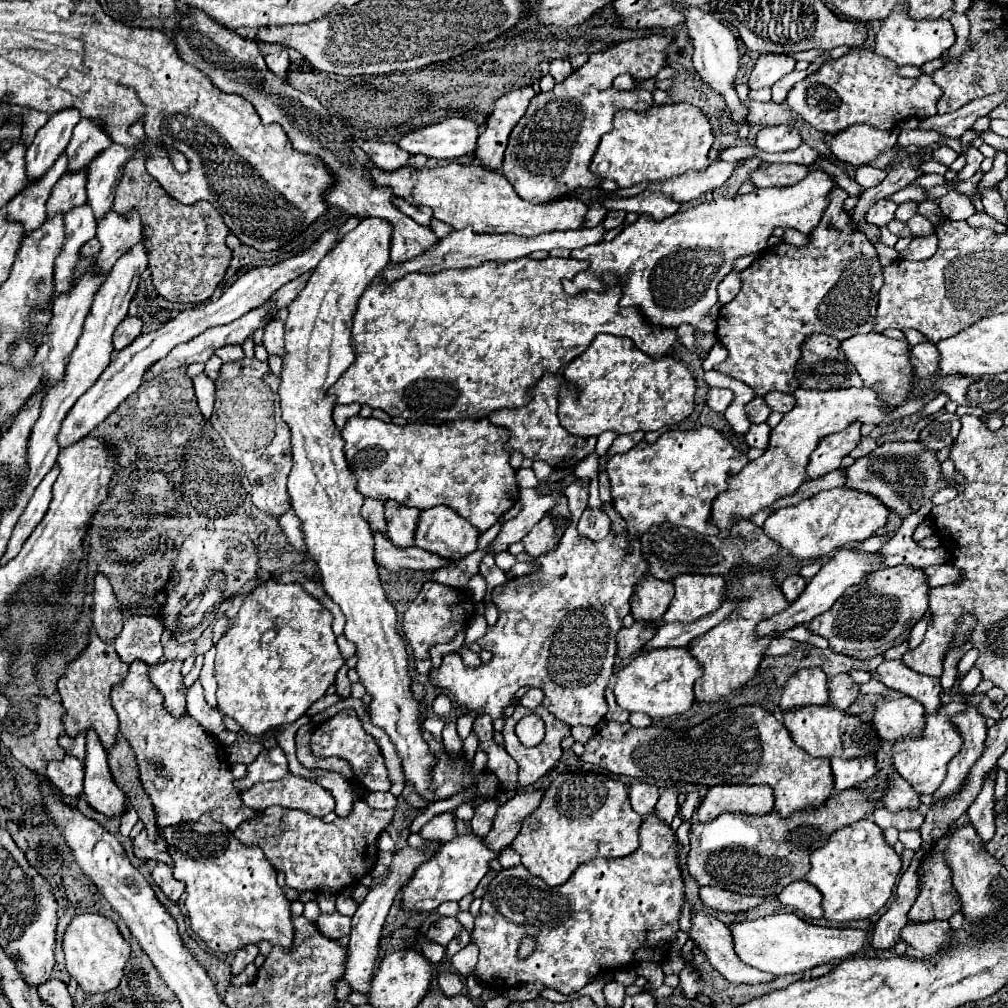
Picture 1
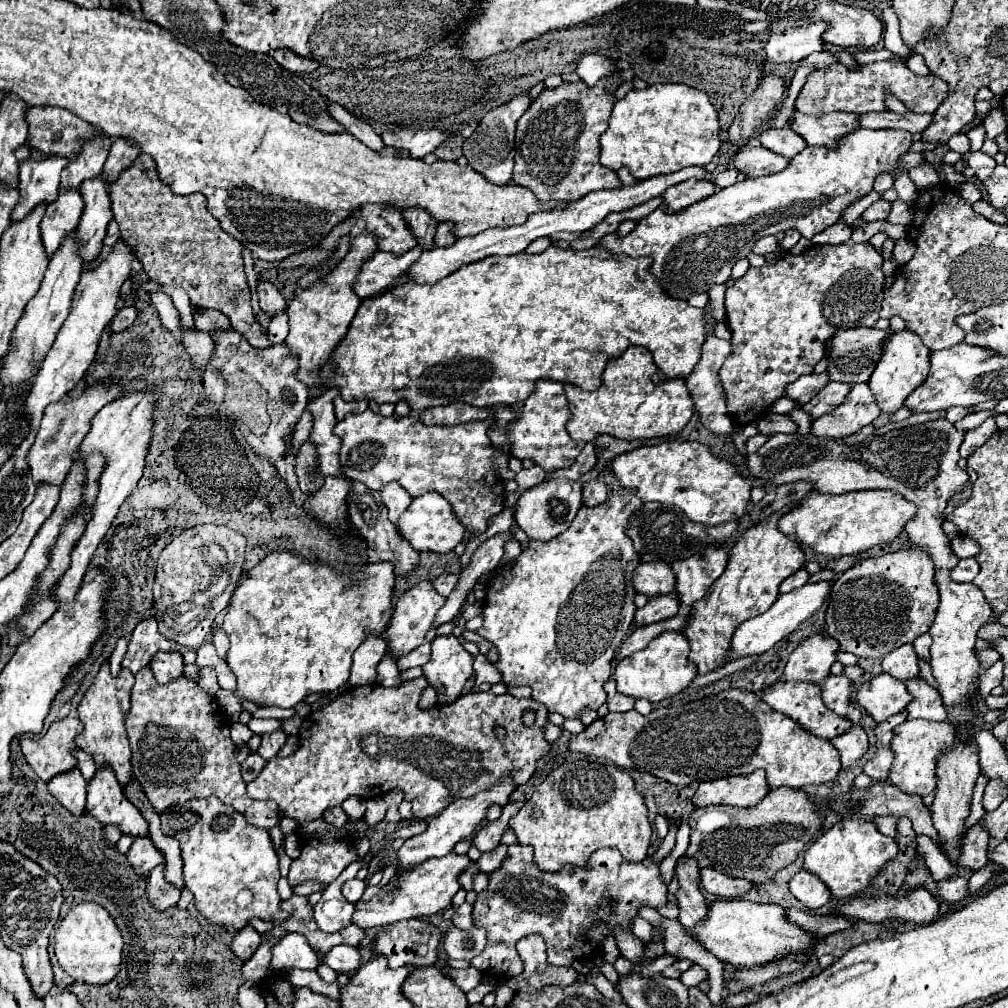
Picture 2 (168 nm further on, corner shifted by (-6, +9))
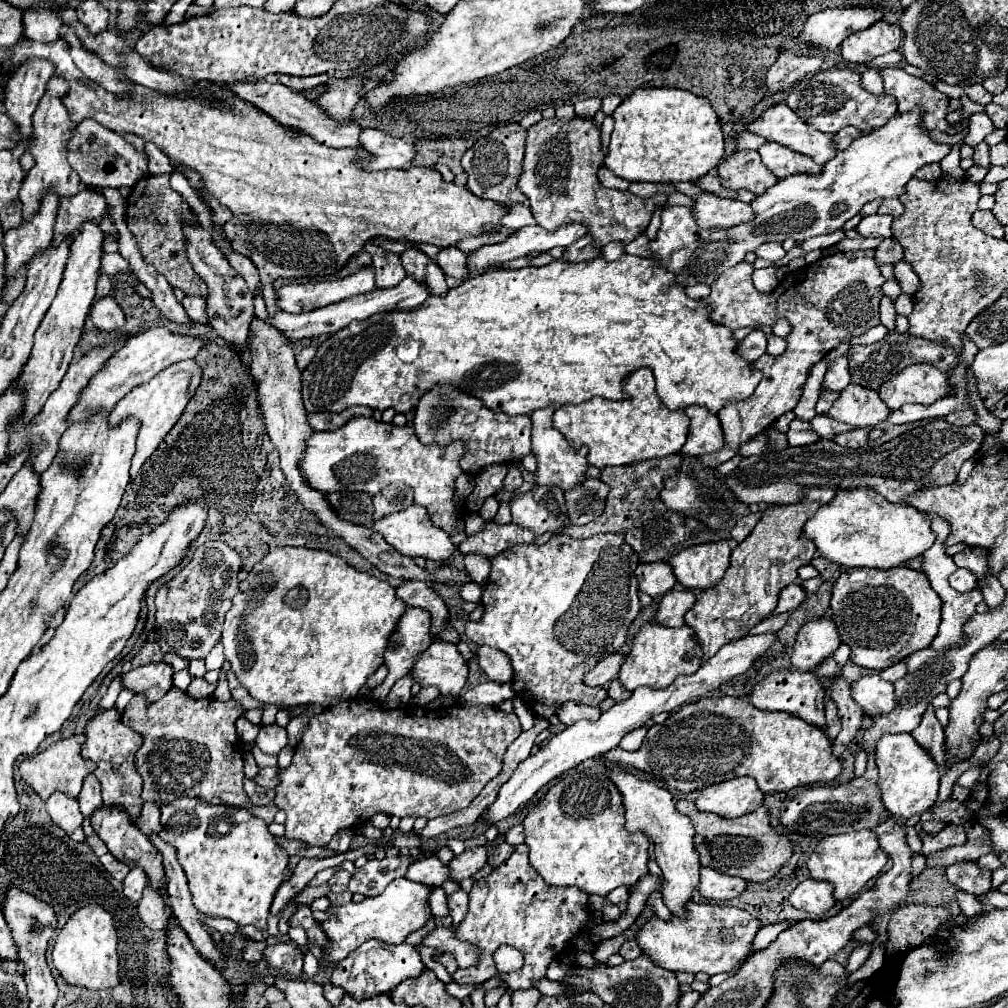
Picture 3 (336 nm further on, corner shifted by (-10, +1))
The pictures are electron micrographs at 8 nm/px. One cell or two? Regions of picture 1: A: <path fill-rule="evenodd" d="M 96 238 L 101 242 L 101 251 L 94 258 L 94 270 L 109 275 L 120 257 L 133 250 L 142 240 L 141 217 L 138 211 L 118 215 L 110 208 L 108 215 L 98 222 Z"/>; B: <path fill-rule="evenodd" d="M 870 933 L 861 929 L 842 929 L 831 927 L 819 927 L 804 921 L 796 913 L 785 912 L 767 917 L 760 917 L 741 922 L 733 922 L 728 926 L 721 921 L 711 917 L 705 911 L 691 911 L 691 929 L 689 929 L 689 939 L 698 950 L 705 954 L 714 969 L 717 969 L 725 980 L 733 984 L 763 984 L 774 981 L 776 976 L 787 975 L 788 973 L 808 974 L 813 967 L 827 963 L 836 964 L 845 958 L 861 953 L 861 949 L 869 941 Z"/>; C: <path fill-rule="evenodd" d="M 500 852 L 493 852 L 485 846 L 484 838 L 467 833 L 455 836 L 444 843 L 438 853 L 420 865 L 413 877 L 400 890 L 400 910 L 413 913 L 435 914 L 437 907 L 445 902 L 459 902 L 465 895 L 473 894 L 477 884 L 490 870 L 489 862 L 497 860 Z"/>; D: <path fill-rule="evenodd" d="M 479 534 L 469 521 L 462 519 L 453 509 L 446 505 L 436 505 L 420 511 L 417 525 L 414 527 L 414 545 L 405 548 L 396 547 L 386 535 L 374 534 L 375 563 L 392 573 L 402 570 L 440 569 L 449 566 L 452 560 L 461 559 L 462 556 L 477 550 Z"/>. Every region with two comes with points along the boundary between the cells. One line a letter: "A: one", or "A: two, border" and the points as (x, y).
A: one
B: two, border (728, 926), (732, 949), (736, 956), (758, 970), (776, 975)
C: one
D: two, border (414, 546), (418, 546), (439, 557), (446, 558), (450, 562)

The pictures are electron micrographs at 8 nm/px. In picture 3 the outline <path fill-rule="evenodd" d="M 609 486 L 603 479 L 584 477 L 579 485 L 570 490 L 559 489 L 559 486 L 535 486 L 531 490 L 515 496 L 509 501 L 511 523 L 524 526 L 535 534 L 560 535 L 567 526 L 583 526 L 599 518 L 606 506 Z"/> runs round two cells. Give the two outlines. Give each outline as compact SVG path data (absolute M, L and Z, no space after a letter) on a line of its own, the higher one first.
M584 477L579 485L564 491L567 519L572 526L583 526L599 518L606 506L609 486L603 479Z
M535 486L509 501L511 523L535 534L560 535L569 526L564 490L559 486Z

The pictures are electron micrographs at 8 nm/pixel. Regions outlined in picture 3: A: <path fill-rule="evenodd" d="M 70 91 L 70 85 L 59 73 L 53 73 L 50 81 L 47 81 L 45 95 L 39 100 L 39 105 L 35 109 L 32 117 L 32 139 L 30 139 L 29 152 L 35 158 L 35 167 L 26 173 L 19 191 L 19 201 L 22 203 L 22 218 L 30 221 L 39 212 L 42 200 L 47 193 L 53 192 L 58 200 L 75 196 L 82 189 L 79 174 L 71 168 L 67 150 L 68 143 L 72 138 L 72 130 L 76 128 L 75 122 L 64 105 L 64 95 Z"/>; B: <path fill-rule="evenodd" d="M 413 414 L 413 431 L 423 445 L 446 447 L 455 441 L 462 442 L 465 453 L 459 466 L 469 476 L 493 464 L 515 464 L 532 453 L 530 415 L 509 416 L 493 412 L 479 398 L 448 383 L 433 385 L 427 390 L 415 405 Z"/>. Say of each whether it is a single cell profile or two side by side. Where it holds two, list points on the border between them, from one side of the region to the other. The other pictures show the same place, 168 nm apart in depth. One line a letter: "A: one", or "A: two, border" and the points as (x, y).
A: one
B: one

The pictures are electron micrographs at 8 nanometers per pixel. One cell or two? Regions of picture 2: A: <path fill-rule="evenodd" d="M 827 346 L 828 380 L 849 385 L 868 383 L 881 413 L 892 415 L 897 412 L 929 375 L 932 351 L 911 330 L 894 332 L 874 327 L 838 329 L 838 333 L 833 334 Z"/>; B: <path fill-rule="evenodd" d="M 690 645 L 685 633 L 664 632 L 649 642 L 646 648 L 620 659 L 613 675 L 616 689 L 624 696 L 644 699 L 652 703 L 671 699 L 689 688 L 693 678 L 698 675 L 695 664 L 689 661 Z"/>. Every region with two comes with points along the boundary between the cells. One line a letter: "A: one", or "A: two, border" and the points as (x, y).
A: two, border (890, 331), (880, 344), (880, 355), (867, 380), (868, 382)
B: one

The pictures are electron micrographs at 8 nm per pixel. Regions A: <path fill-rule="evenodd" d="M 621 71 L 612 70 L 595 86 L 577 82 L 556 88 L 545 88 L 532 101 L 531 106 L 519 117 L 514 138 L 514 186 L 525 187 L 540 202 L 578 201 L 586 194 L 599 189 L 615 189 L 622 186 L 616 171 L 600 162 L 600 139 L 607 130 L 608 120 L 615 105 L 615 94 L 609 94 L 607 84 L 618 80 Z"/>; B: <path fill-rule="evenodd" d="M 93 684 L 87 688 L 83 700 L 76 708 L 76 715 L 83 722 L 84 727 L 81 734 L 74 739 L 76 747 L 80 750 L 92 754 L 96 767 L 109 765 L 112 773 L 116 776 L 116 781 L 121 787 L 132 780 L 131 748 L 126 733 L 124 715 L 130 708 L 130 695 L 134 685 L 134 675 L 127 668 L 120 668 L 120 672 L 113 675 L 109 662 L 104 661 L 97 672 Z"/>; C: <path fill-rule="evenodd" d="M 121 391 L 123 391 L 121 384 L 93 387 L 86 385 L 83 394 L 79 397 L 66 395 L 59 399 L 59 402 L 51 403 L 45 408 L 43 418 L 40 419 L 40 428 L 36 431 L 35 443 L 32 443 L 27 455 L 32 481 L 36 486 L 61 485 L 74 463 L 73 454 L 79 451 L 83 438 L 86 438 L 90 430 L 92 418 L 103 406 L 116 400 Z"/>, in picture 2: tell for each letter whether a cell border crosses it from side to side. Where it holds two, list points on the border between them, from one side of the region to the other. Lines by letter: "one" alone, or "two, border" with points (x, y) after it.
A: one
B: one
C: one

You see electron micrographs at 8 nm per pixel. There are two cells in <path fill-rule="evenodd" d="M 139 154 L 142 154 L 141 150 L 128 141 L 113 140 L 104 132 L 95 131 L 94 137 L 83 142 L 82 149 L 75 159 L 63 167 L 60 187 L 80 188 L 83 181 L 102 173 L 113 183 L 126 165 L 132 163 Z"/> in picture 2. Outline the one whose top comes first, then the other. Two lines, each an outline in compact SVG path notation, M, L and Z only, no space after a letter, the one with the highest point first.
M95 131L94 137L82 144L82 149L63 167L60 175L60 187L63 189L80 188L83 181L102 174L103 167L110 154L113 139L104 132Z
M114 139L102 173L105 177L108 177L110 183L113 183L126 165L132 163L133 159L137 158L139 154L142 154L141 150L128 143L128 141Z

